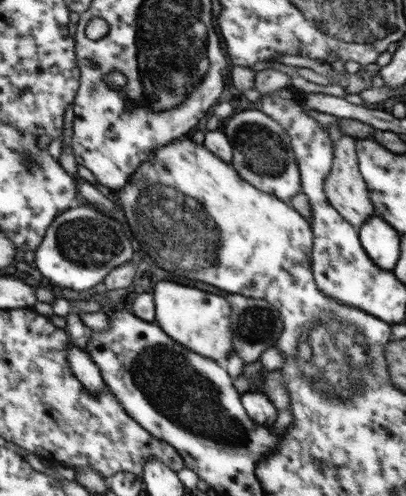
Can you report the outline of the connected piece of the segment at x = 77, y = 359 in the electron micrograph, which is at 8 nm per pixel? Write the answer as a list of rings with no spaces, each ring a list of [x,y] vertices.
[[[70,344],[70,354],[68,356],[69,365],[74,373],[74,376],[82,383],[82,386],[92,394],[100,394],[104,392],[104,381],[102,374],[94,360],[88,356],[88,352],[82,347],[73,346]]]

